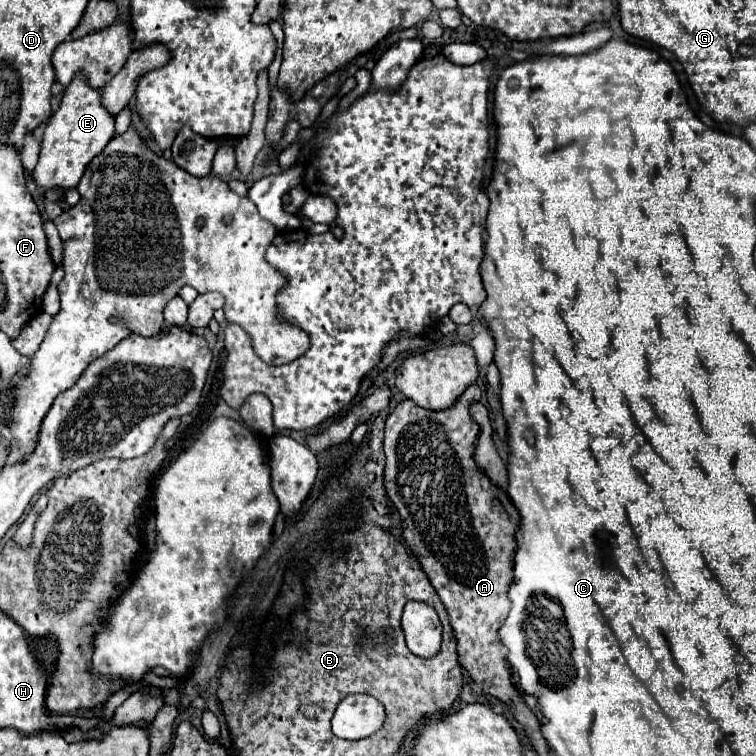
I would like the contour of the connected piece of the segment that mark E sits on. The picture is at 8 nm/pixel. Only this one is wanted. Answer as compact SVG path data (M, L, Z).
M79 71L73 81L67 85L59 109L51 115L47 121L43 141L41 141L41 153L37 167L33 171L33 177L39 187L43 189L69 189L75 187L87 167L87 163L103 151L103 147L109 143L109 139L115 133L115 117L109 115L109 111L101 105L101 89L95 89L89 85L83 71Z

